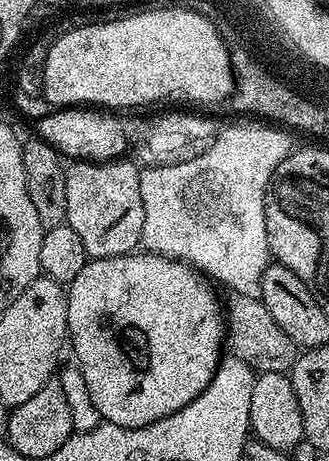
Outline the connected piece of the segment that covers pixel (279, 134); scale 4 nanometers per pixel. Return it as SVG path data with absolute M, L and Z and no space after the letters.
M244 124L240 130L229 130L221 142L215 140L207 152L185 164L174 167L148 167L141 170L139 196L143 196L143 236L141 246L154 254L188 262L214 283L226 286L226 291L258 297L261 277L271 264L267 224L265 223L265 192L273 174L291 153L284 129L269 124Z

